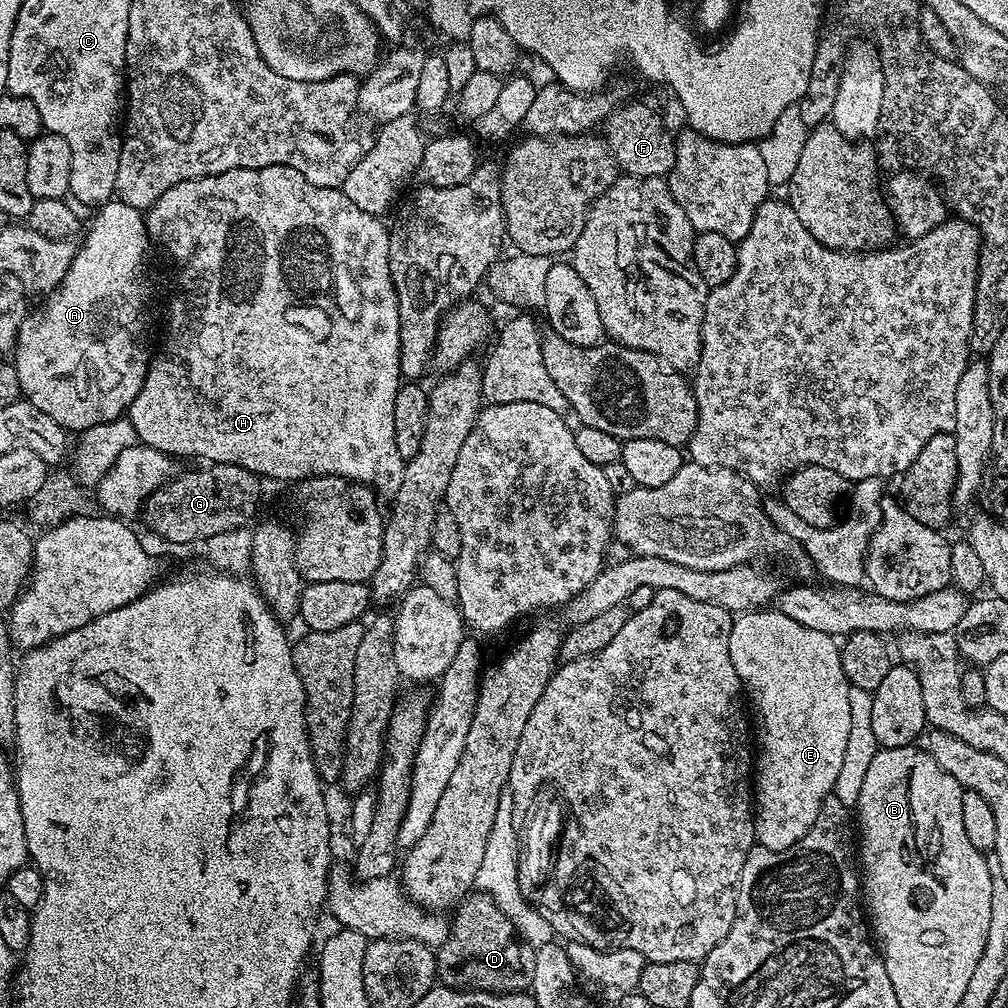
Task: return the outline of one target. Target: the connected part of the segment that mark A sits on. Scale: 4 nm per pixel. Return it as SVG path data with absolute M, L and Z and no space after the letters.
M113 198L108 203L95 209L93 216L96 217L93 218L92 225L89 228L87 225L86 228L84 246L75 251L66 278L61 282L59 288L47 293L45 300L48 301L41 308L33 307L29 311L27 318L20 327L14 349L14 363L18 370L18 382L23 399L30 401L34 406L38 406L38 410L42 410L42 414L50 414L50 418L54 418L54 422L58 422L66 430L73 430L72 428L83 430L98 423L106 423L108 420L117 420L123 417L134 402L134 398L138 398L138 390L142 390L142 382L146 378L150 363L148 332L144 329L148 324L148 299L152 296L152 288L148 285L148 276L144 273L144 267L148 264L148 244L150 245L148 221L145 213L141 209L130 206L124 200Z

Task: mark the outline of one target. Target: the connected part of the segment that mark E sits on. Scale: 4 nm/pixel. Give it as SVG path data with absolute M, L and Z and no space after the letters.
M753 610L737 615L732 622L730 638L730 662L734 662L734 670L738 674L741 685L752 695L752 704L760 715L760 744L758 740L758 755L754 760L754 819L756 822L756 844L766 850L786 850L798 843L814 826L814 818L818 818L818 810L824 799L832 795L832 787L838 778L838 769L842 766L842 758L846 754L846 738L850 738L850 687L846 674L842 670L840 649L837 641L831 635L821 630L810 630L799 622L786 617L782 612L771 610Z

